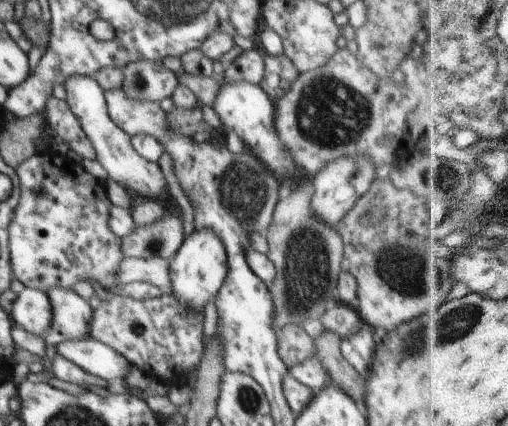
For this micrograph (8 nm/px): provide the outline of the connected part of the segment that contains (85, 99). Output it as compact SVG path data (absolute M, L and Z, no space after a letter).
M74 75L67 78L64 85L67 92L65 101L80 120L86 136L92 141L97 154L96 160L108 171L109 180L138 192L144 198L161 198L167 205L177 205L176 199L170 195L166 178L158 163L140 156L132 146L131 136L112 122L107 111L104 90L96 79L88 75Z

